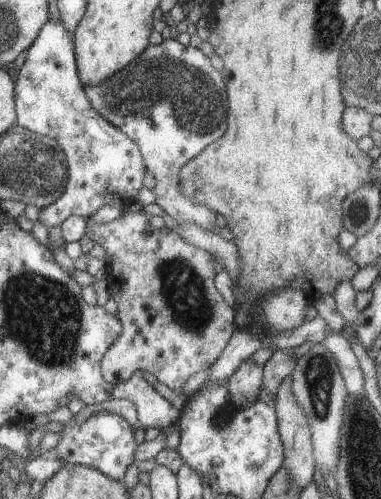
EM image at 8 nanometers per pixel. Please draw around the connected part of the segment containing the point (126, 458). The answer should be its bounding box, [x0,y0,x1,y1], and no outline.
[51,412,137,482]

